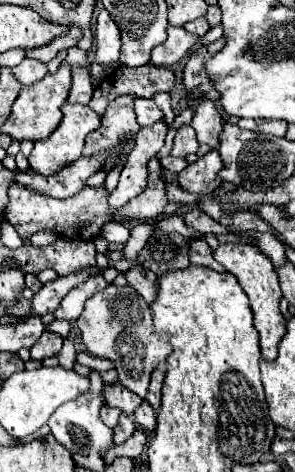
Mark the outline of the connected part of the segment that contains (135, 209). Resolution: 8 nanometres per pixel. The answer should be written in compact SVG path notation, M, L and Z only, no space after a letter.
M157 158L149 160L149 180L145 190L135 196L129 204L125 204L119 210L119 216L123 218L137 218L137 220L159 220L163 216L163 208L169 204L165 180L161 178L161 164Z

